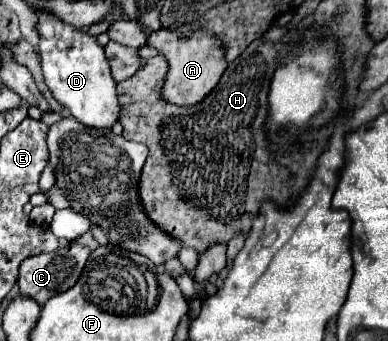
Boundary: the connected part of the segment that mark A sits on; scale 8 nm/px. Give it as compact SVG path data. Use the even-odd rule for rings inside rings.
M157 30L149 36L147 44L155 50L159 50L161 56L167 58L169 70L161 86L161 98L167 98L167 102L189 106L201 102L219 82L223 70L227 68L221 42L215 34L209 32L193 32L191 36L181 36L171 30Z

